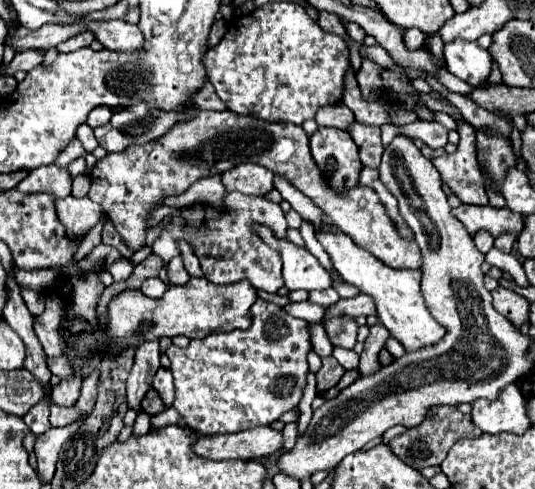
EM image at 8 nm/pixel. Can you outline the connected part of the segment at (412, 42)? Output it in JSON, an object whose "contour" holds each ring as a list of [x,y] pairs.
{"contour":[[[410,28],[410,30],[406,30],[406,34],[404,34],[404,46],[406,46],[406,50],[410,50],[410,52],[420,50],[420,48],[424,46],[424,40],[426,40],[426,36],[424,36],[420,30],[416,30],[416,28]]]}

